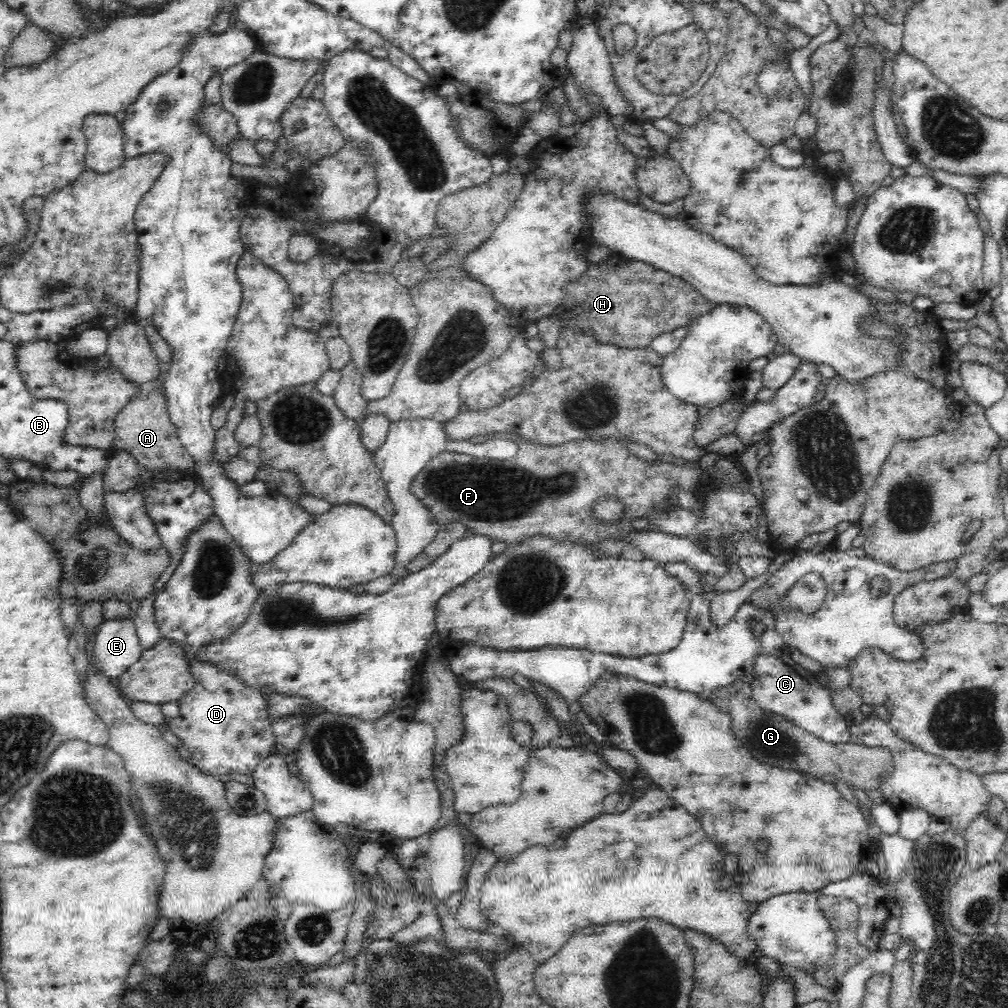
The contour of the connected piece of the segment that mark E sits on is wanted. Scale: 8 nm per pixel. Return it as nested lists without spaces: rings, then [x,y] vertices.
[[[133,612],[124,620],[106,620],[99,626],[91,660],[104,677],[116,679],[134,664],[143,648],[140,646]]]

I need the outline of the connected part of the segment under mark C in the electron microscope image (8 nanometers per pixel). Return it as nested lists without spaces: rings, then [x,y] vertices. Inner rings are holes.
[[[788,654],[758,655],[750,673],[749,686],[752,697],[763,710],[781,715],[823,742],[831,744],[851,742],[850,722],[835,710],[830,692],[819,684],[816,674],[792,662]]]

